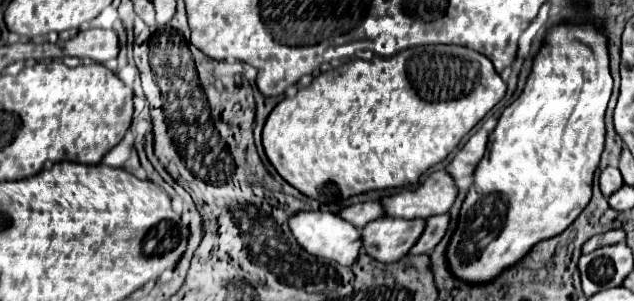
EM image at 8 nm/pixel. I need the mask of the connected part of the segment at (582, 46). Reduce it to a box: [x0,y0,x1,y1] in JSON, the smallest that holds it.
[447,23,611,281]

